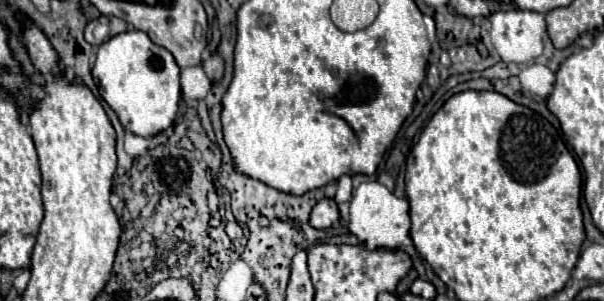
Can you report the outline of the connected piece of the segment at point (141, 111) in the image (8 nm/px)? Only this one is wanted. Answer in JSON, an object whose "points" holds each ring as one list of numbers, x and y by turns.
{"points":[[127,30,105,40,97,50,93,78,99,94,117,114,127,132,151,138,175,122,181,102,179,66,171,52,155,46,145,32]]}

